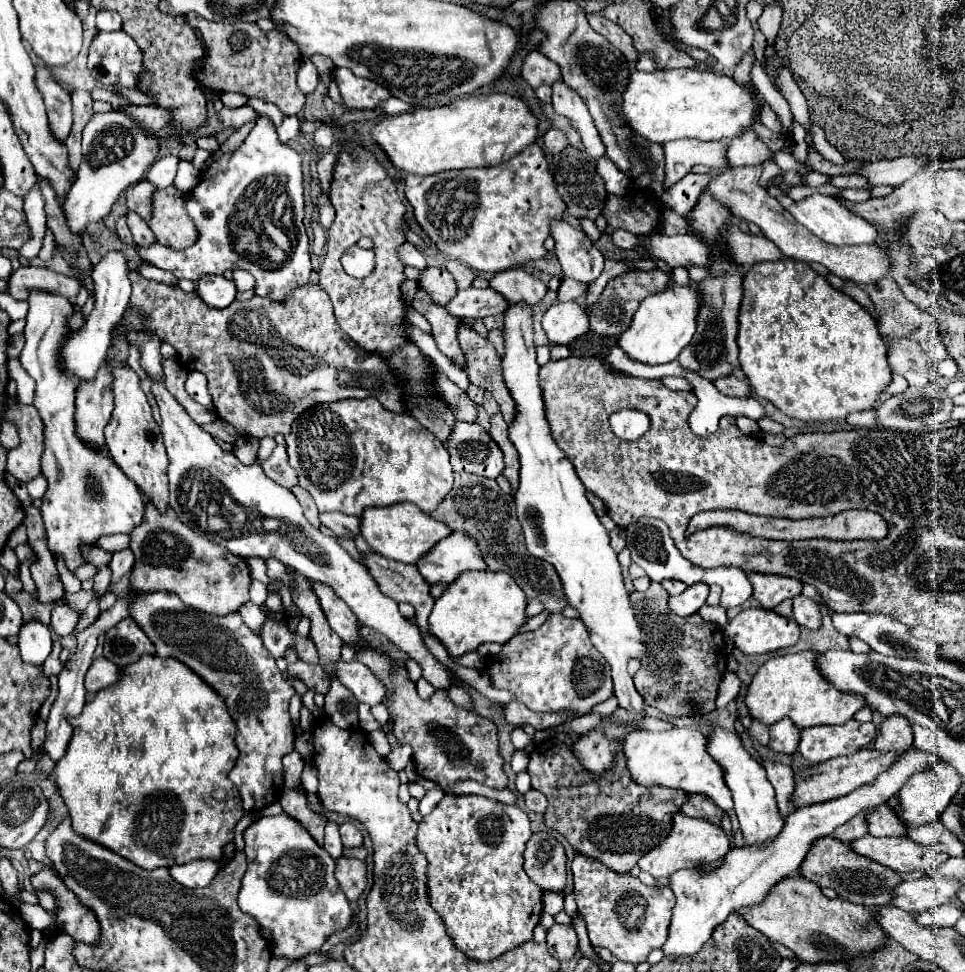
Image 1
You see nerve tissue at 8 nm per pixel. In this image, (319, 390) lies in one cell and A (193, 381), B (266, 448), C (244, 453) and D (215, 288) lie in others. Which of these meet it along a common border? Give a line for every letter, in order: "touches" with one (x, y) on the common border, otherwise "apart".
A: touches (206, 385)
B: touches (267, 436)
C: touches (249, 436)
D: touches (209, 305)

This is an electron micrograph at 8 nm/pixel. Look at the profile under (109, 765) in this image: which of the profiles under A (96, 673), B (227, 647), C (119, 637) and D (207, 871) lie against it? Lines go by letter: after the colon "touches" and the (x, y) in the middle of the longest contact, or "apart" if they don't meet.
A: touches (109, 685)
B: touches (229, 714)
C: touches (138, 659)
D: touches (194, 859)

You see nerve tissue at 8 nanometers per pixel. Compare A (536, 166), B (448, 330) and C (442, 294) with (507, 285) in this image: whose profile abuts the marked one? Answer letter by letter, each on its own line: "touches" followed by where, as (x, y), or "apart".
A: touches (509, 268)
B: apart
C: apart

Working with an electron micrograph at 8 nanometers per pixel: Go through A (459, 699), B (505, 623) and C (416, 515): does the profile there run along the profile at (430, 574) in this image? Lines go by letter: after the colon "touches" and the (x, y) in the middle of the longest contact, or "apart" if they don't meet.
A: apart
B: touches (466, 570)
C: touches (433, 546)

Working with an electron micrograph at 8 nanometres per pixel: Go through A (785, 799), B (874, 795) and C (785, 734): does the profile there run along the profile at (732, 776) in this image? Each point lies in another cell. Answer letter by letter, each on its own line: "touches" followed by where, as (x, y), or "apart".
A: touches (773, 790)
B: touches (769, 839)
C: apart

